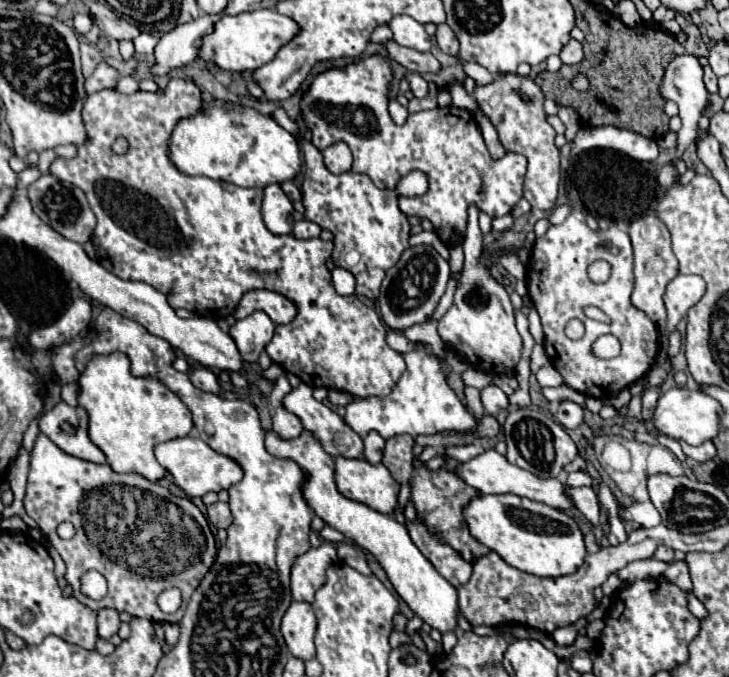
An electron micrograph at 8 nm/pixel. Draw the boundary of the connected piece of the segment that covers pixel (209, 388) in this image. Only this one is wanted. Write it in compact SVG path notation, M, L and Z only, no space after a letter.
M195 367L195 369L191 369L189 371L189 377L191 377L191 381L193 381L193 385L197 387L197 389L201 389L201 391L207 391L207 393L219 393L219 379L209 371L209 369L205 369L205 367Z

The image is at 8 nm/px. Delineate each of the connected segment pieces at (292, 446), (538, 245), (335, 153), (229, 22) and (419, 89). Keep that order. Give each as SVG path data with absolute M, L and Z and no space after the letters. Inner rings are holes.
M269 431L267 437L265 437L265 447L271 455L281 457L281 459L283 457L293 459L307 471L309 479L305 481L303 495L305 495L305 501L309 503L309 507L327 525L331 525L333 529L337 529L343 535L347 535L349 539L353 539L359 547L367 549L381 563L381 567L385 569L389 581L395 587L395 591L411 607L411 611L415 615L419 615L425 623L429 623L433 629L437 629L441 633L457 629L457 621L455 621L457 615L459 615L457 589L453 585L449 585L449 581L445 581L433 569L433 565L427 561L427 557L411 541L403 523L399 523L391 515L377 513L375 509L369 509L363 503L351 501L337 491L335 479L333 479L333 457L329 457L325 453L325 449L321 449L319 441L311 433L303 431L297 439L281 441L273 431Z
M571 211L563 223L551 225L547 233L535 241L531 261L527 265L527 289L529 299L543 323L545 351L553 367L561 373L567 387L587 397L607 401L621 389L627 389L629 385L643 379L655 365L661 349L659 329L641 309L631 303L631 293L635 289L633 249L629 233L625 233L623 229L613 225L607 231L591 231L585 223L585 215L581 211ZM611 245L617 245L621 253L613 255L609 251ZM597 259L605 259L611 263L611 277L603 285L597 285L587 277L587 267ZM585 305L599 307L605 315L611 317L611 325L585 317ZM571 319L581 319L585 323L585 335L577 341L571 341L565 335L565 325ZM605 333L611 333L619 339L619 359L599 359L593 355L595 339Z
M343 141L329 145L323 151L323 157L325 157L325 165L331 173L345 173L351 169L351 151L349 151L347 143L343 143Z
M259 9L251 13L239 13L235 17L223 17L217 21L215 31L205 37L201 47L201 59L217 63L221 69L229 71L255 71L261 65L275 59L277 51L287 45L301 31L299 23L287 15L281 15L273 9Z
M405 73L405 79L407 79L407 83L411 87L411 93L415 97L419 97L419 99L427 97L427 81L419 73Z

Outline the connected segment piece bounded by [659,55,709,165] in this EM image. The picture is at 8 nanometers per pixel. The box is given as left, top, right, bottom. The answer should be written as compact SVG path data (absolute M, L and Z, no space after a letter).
M677 55L665 69L665 75L659 83L659 95L665 99L665 101L673 101L677 103L679 107L679 117L681 117L681 131L677 133L677 152L674 159L671 161L672 165L682 158L683 152L691 143L695 143L695 137L697 137L697 123L699 123L699 117L707 105L707 89L703 85L703 67L699 65L697 57L693 55Z

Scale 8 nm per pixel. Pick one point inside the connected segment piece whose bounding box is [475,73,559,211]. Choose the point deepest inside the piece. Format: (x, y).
(515, 104)

